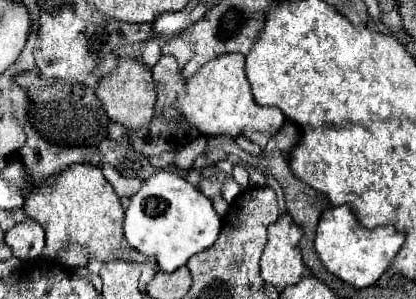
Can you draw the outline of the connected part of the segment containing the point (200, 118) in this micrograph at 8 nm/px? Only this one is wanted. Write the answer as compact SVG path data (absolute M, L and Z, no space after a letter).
M235 52L221 54L201 66L199 72L187 80L187 86L177 100L177 108L205 136L245 136L259 146L265 146L285 122L279 108L259 106L253 100L251 84L245 76L245 56Z

